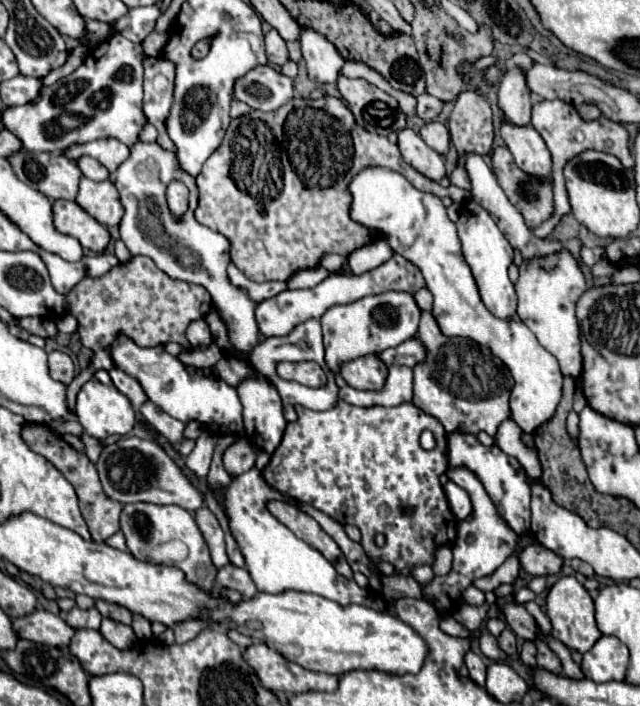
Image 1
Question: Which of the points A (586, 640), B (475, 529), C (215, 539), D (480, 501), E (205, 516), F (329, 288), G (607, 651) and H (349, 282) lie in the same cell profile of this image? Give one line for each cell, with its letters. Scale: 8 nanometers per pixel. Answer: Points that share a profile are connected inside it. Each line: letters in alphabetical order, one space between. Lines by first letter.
A
B D
C E
F H
G

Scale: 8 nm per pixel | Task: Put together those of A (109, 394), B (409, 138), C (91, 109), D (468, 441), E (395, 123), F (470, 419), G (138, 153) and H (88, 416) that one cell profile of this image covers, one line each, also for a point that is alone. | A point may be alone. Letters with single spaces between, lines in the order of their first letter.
A H
B
C
D
E
F
G

